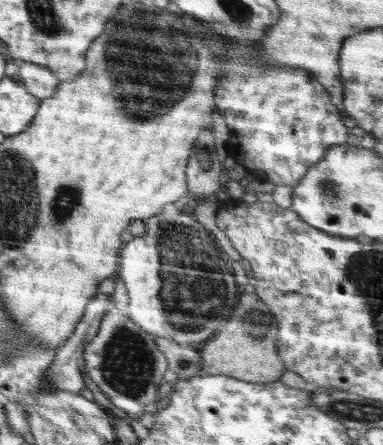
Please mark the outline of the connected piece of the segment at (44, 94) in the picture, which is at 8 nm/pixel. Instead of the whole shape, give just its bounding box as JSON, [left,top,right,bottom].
[18,62,59,99]

